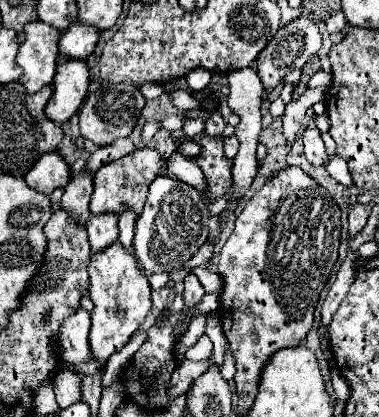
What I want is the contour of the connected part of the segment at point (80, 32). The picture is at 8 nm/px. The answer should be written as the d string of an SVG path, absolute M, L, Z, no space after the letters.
M74 22L60 38L58 60L86 60L98 42L98 32L94 26Z

